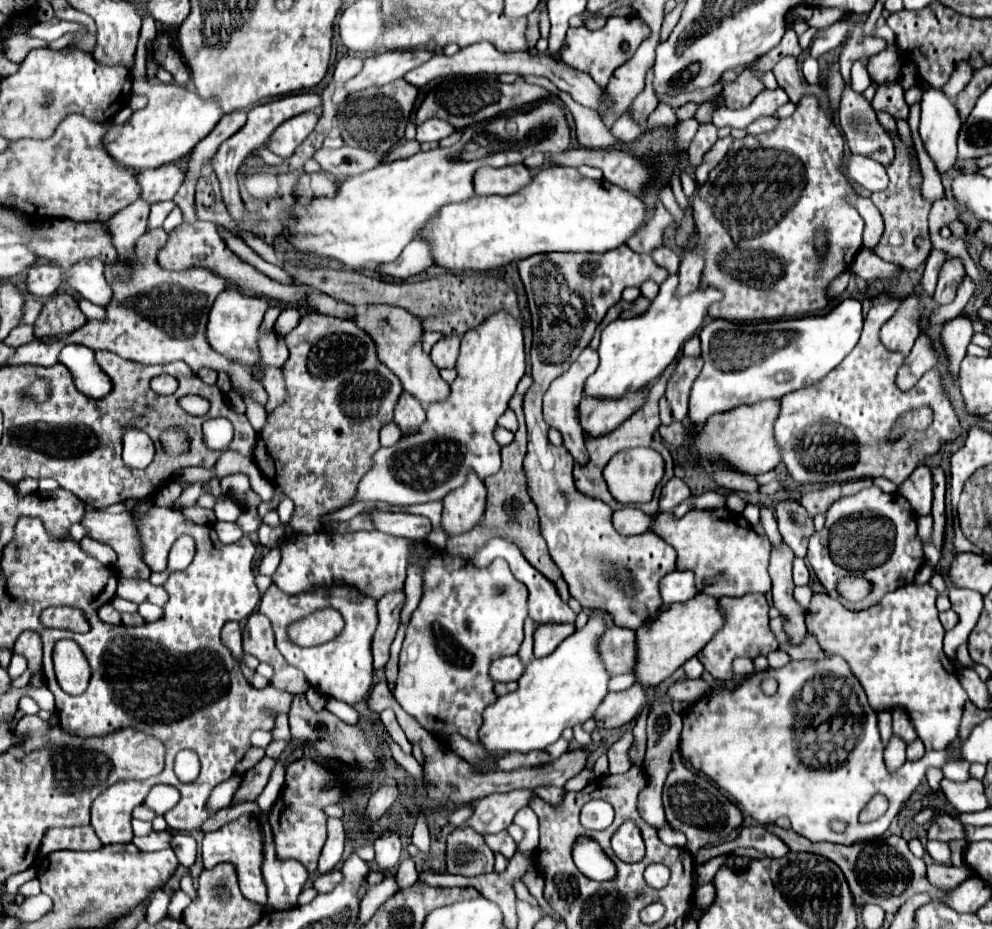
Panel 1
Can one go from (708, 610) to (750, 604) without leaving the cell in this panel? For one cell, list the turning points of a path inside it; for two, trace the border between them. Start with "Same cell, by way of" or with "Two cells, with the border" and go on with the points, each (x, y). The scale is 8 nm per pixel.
Two cells, with the border (697, 656), (697, 653), (709, 643), (720, 631), (720, 628), (724, 627), (725, 618), (719, 600)

